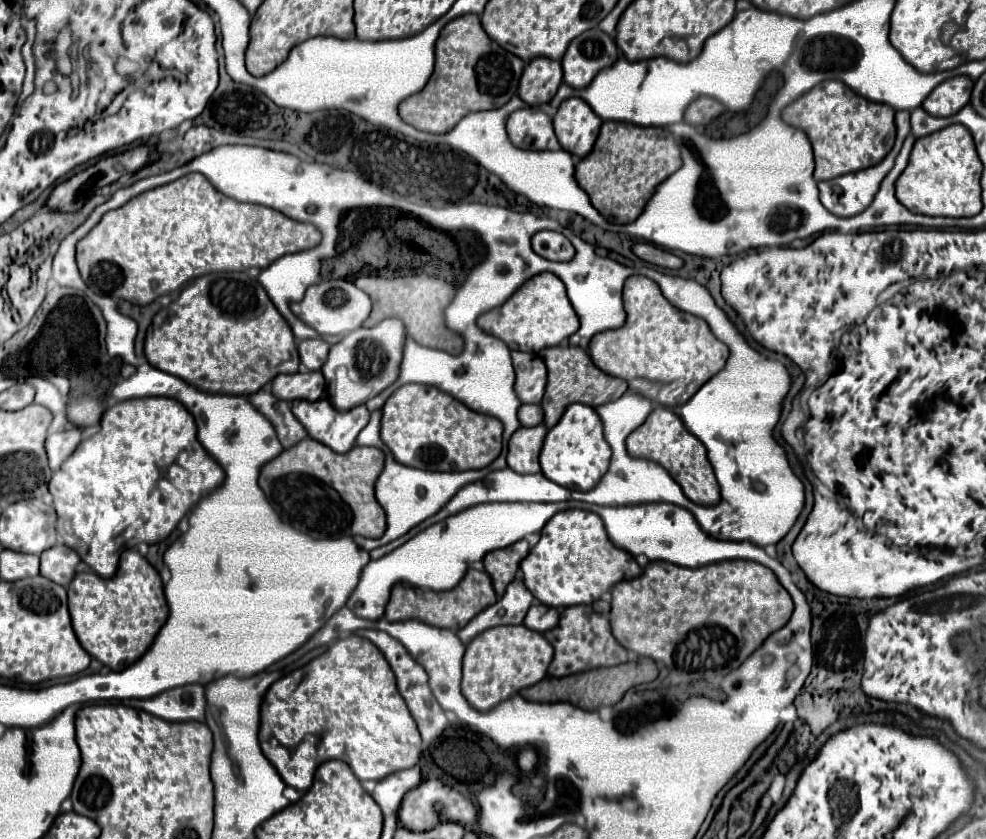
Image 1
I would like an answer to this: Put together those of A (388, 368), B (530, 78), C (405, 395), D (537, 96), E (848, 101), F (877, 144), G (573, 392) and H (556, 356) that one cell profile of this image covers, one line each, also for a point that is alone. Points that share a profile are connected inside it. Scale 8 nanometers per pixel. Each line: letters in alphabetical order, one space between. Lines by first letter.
A
B D
C
E F
G H

